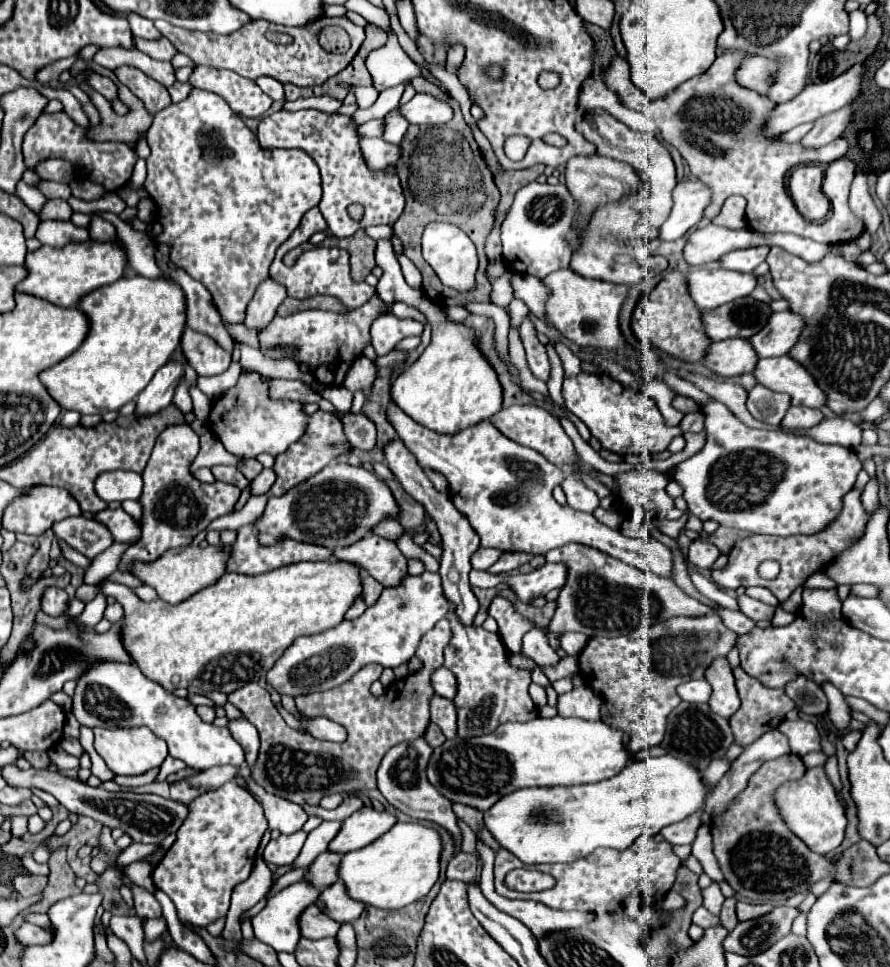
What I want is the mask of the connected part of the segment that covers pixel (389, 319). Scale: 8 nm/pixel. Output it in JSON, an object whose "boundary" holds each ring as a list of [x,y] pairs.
{"boundary":[[[387,313],[375,319],[371,325],[371,345],[375,347],[377,355],[387,355],[403,337],[421,335],[421,331],[421,323],[411,319],[397,319],[395,315]]]}

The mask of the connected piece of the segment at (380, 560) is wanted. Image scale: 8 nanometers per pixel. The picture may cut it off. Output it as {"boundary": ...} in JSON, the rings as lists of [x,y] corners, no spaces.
{"boundary":[[[363,537],[349,547],[338,548],[333,556],[363,567],[379,583],[397,585],[407,575],[407,559],[391,539]]]}

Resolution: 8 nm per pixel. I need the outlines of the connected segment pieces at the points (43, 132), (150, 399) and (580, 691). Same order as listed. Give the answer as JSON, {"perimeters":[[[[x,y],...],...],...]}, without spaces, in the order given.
{"perimeters":[[[[65,111],[39,115],[35,127],[31,127],[31,131],[27,131],[27,135],[23,137],[23,159],[27,169],[35,169],[41,161],[47,159],[63,159],[79,167],[79,175],[83,179],[99,183],[105,191],[117,191],[119,187],[123,187],[131,179],[135,165],[135,153],[129,151],[125,143],[93,141],[89,137],[89,129],[69,119]]],[[[177,351],[177,355],[171,359],[171,363],[167,363],[167,367],[161,367],[155,373],[155,379],[151,379],[151,383],[137,395],[135,403],[135,415],[143,415],[143,411],[161,411],[163,407],[167,407],[173,399],[173,391],[179,385],[179,379],[183,377],[183,365],[187,363],[187,359],[183,357],[181,351]]],[[[581,685],[565,695],[559,695],[557,711],[561,717],[595,721],[595,719],[601,719],[601,697],[591,689],[587,689],[585,685]]]]}

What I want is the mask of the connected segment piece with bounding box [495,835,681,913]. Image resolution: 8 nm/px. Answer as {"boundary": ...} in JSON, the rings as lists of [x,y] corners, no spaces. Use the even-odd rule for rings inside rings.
{"boundary":[[[639,835],[635,843],[623,851],[611,851],[613,847],[599,847],[587,859],[577,859],[575,863],[553,863],[553,865],[525,865],[507,849],[499,849],[495,855],[495,891],[509,899],[533,899],[541,901],[553,909],[577,909],[577,911],[591,911],[599,913],[599,907],[617,907],[631,895],[643,895],[645,885],[649,889],[649,899],[663,899],[667,891],[675,883],[677,869],[681,867],[681,859],[673,853],[667,841],[655,841],[649,835]],[[517,867],[531,867],[535,871],[547,873],[555,879],[555,887],[537,893],[519,893],[511,891],[503,879],[509,871]]]}

